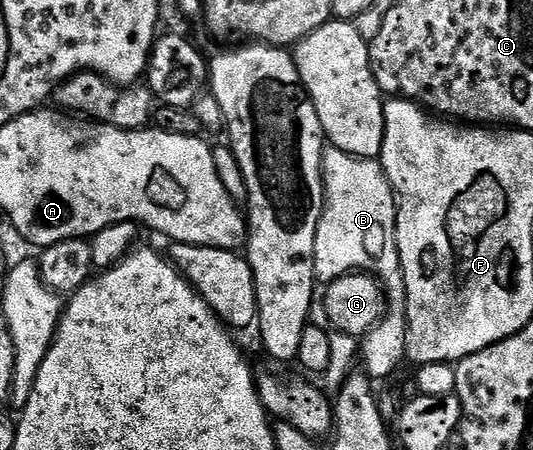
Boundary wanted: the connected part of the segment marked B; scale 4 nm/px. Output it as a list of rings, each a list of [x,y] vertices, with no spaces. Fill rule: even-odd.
[[[337,149],[322,152],[326,204],[316,229],[314,278],[329,285],[341,275],[369,273],[386,292],[386,315],[364,336],[360,359],[371,380],[386,379],[406,359],[406,286],[398,252],[398,205],[378,159],[361,159]]]

